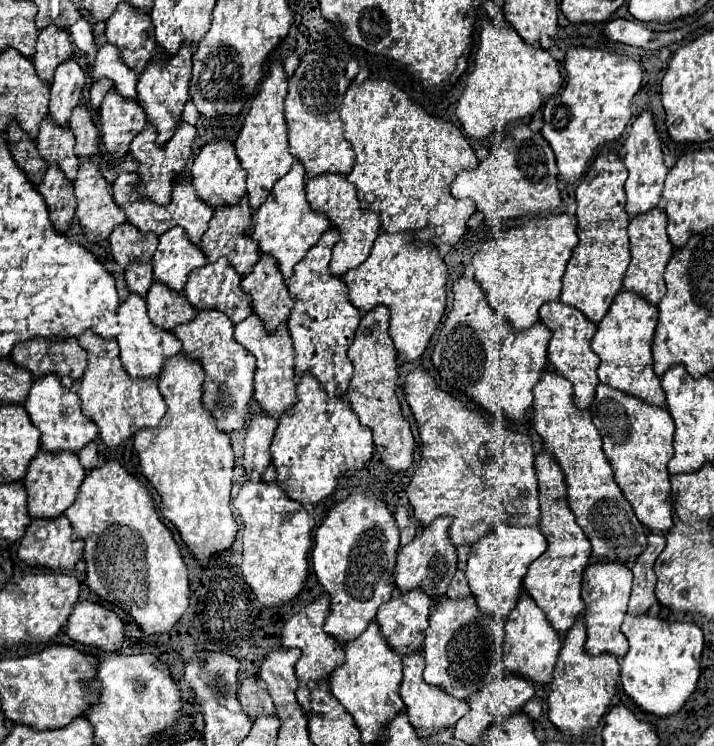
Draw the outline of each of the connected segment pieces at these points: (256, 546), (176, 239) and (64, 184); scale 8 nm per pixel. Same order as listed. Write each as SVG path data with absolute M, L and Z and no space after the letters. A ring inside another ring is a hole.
M249 479L235 497L235 511L243 519L243 563L241 571L255 597L271 607L291 601L303 589L307 577L307 555L311 549L313 515L299 503L289 499L277 481Z
M175 227L159 237L159 247L153 255L153 273L155 279L165 283L169 289L181 291L187 281L187 273L205 263L207 257L201 247L191 245L191 241L187 241L187 233Z
M49 165L37 191L43 195L49 207L49 217L55 229L59 233L65 233L75 217L75 207L77 207L73 195L73 183L69 183L67 177L63 177L59 169L55 169L55 165Z

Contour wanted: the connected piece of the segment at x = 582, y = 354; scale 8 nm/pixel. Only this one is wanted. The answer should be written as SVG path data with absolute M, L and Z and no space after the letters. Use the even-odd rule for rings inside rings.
M561 301L543 303L543 307L539 309L539 315L541 315L541 321L553 331L553 337L549 343L549 353L547 353L549 365L573 383L575 405L581 409L589 407L595 397L595 387L599 385L599 379L597 379L599 357L591 351L591 337L597 331L597 323L583 317L583 313L579 313L579 309L569 307L567 303L561 303Z

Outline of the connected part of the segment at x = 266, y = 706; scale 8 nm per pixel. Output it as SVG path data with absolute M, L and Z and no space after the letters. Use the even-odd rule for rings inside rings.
M245 677L239 687L239 701L247 715L255 719L261 713L275 713L273 701L265 689L265 685L257 677Z

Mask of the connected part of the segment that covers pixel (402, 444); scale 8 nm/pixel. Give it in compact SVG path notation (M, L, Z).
M377 305L367 311L359 323L355 339L349 347L349 359L353 363L353 377L349 381L349 403L359 417L361 425L373 431L373 441L379 453L379 459L391 471L407 471L413 463L415 439L411 425L401 415L401 405L395 395L397 389L397 351L389 337L389 309Z

